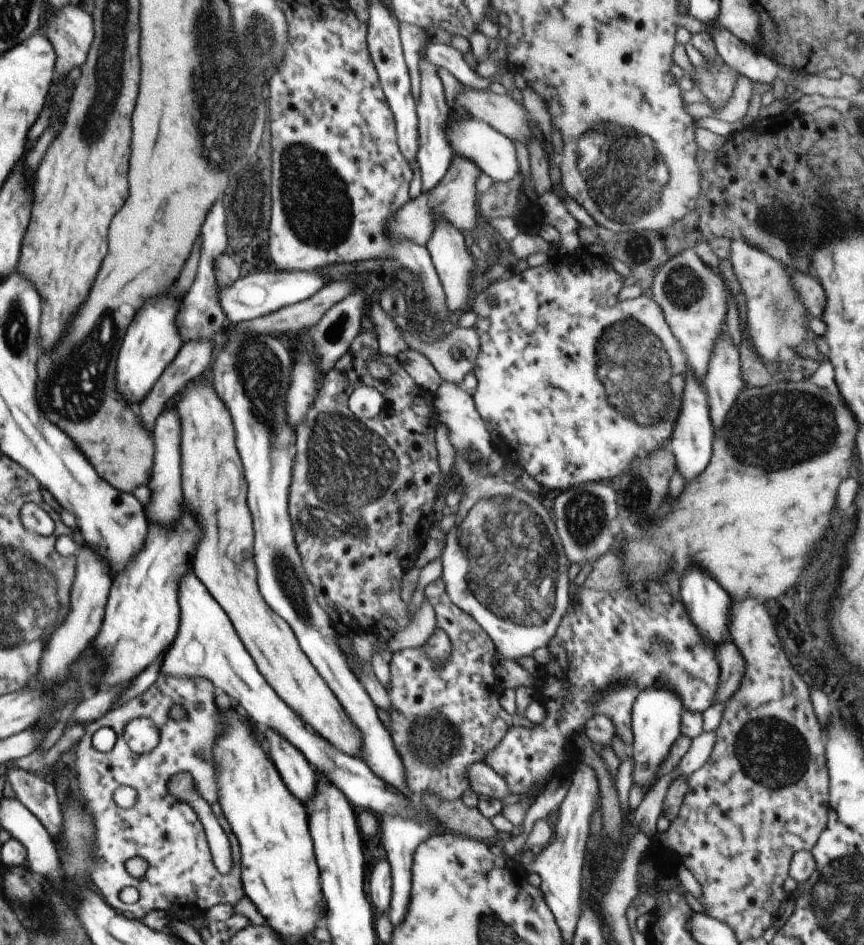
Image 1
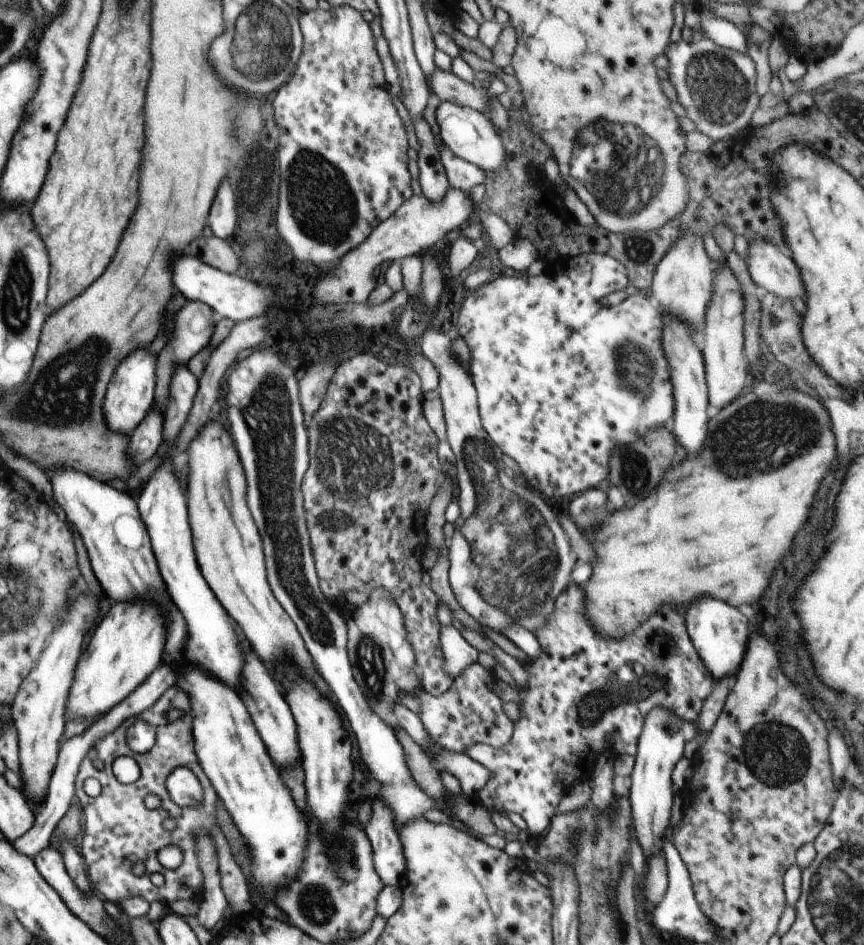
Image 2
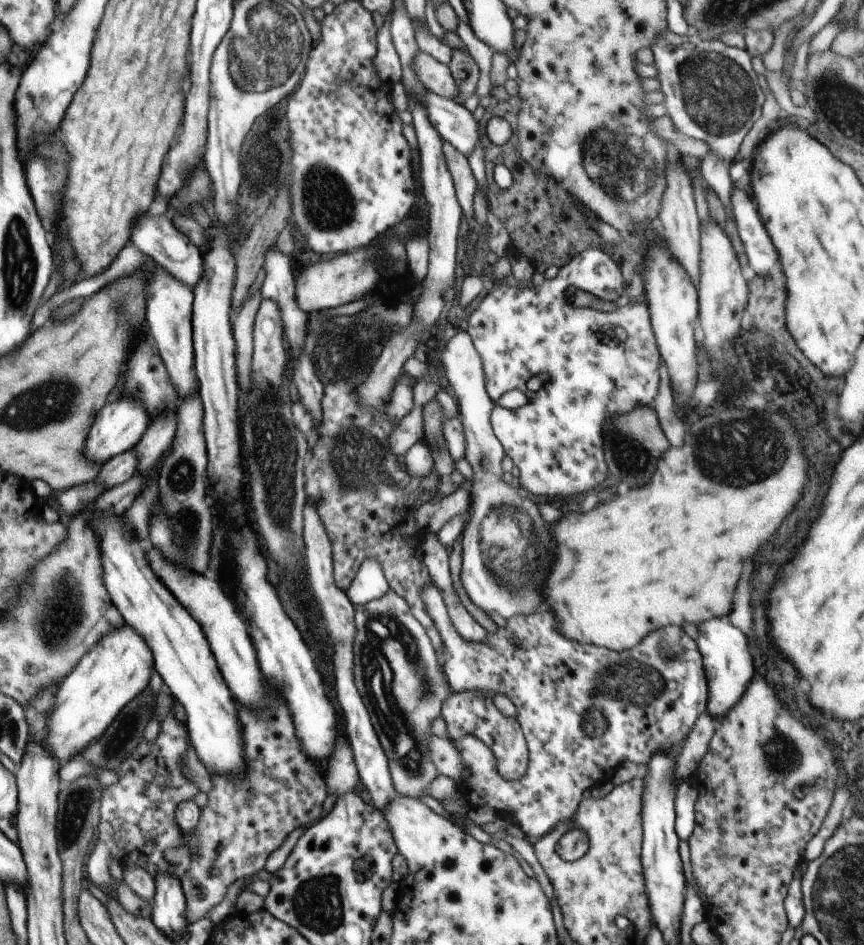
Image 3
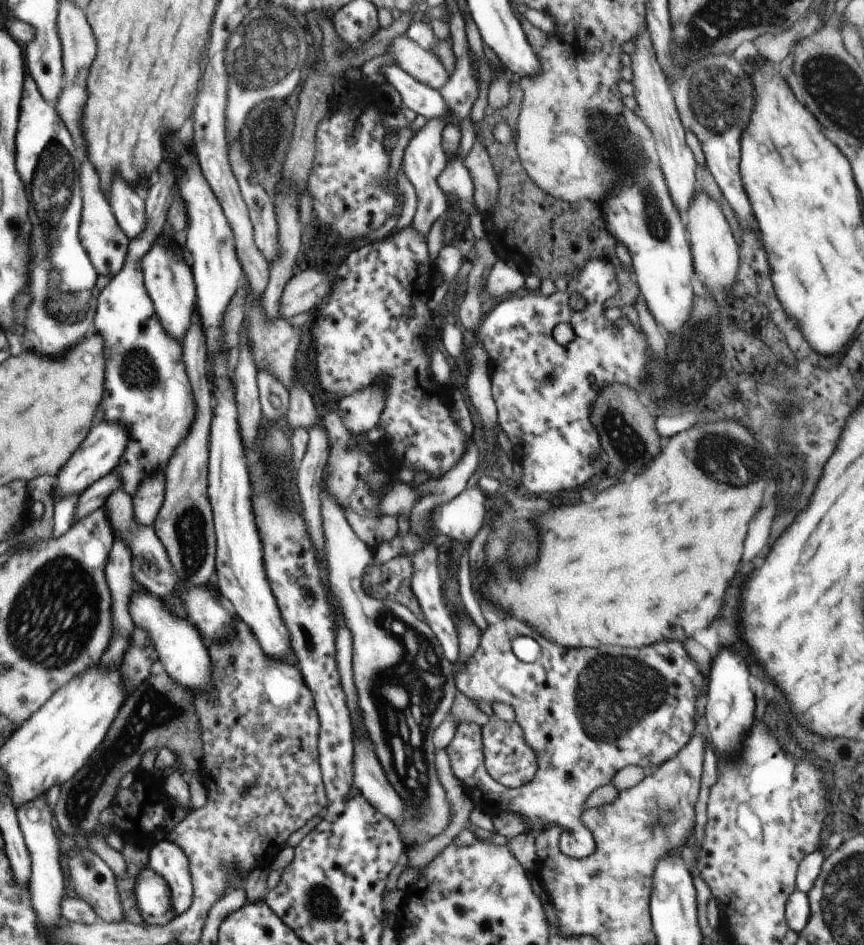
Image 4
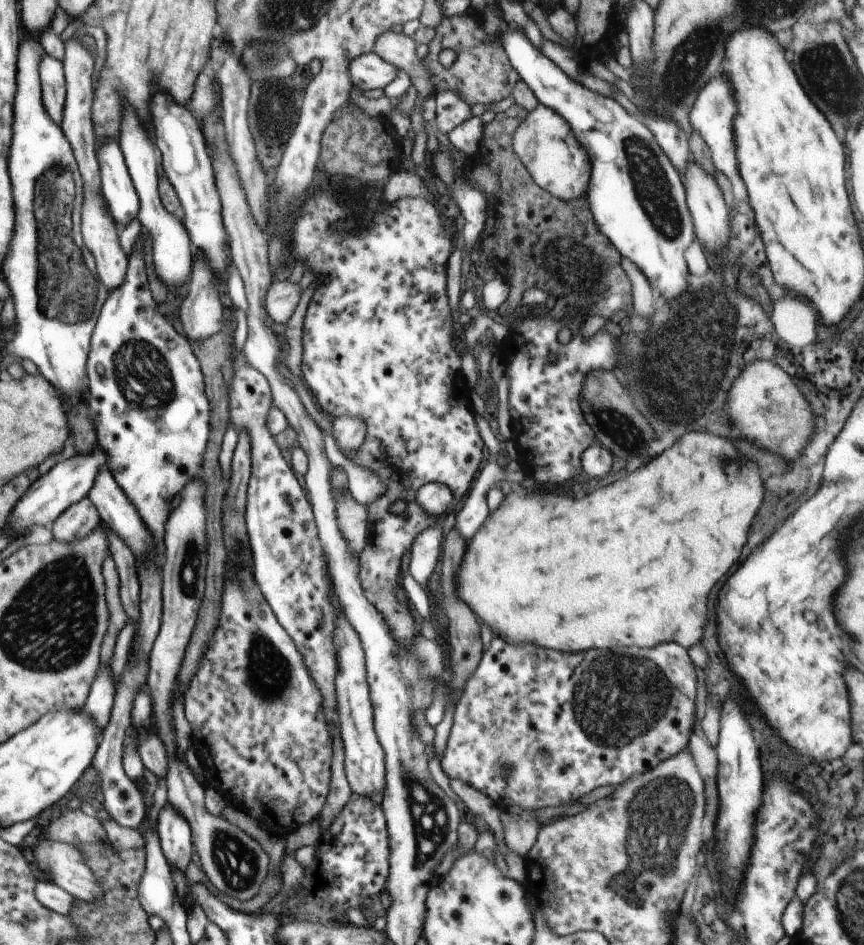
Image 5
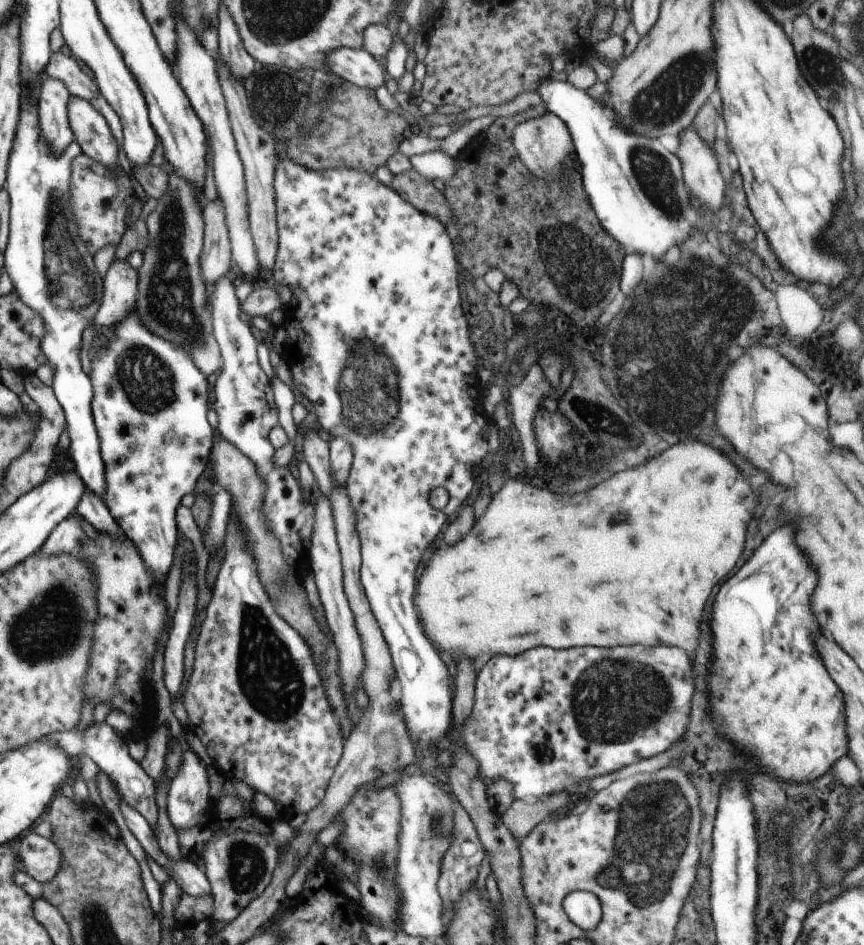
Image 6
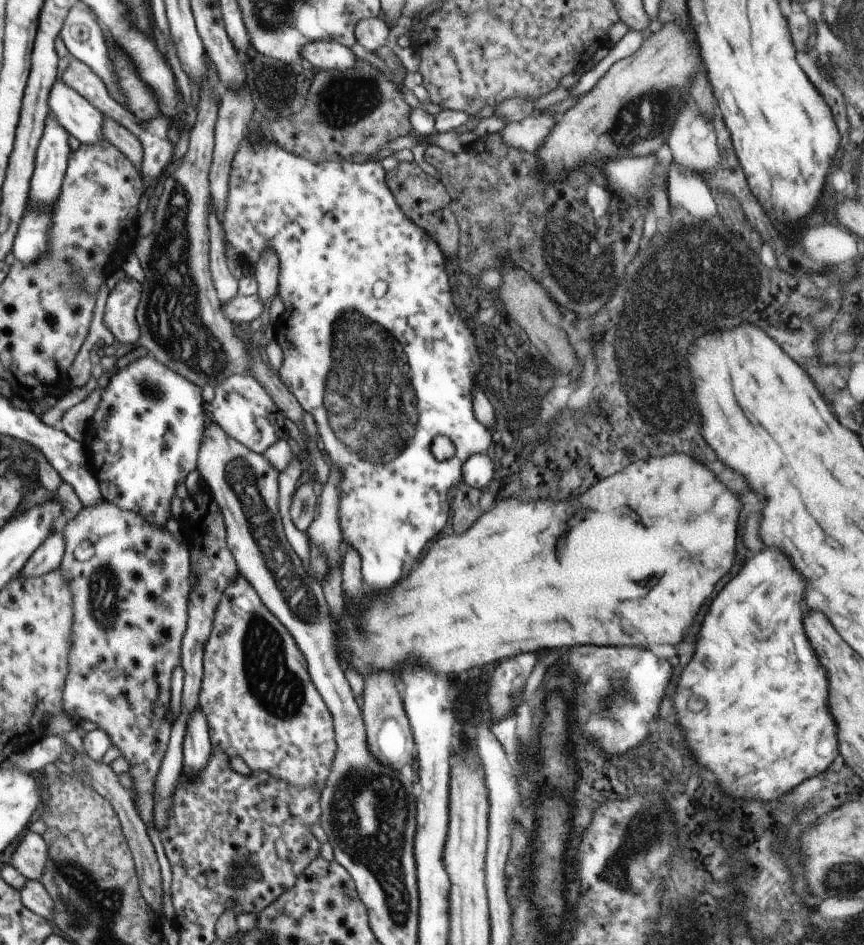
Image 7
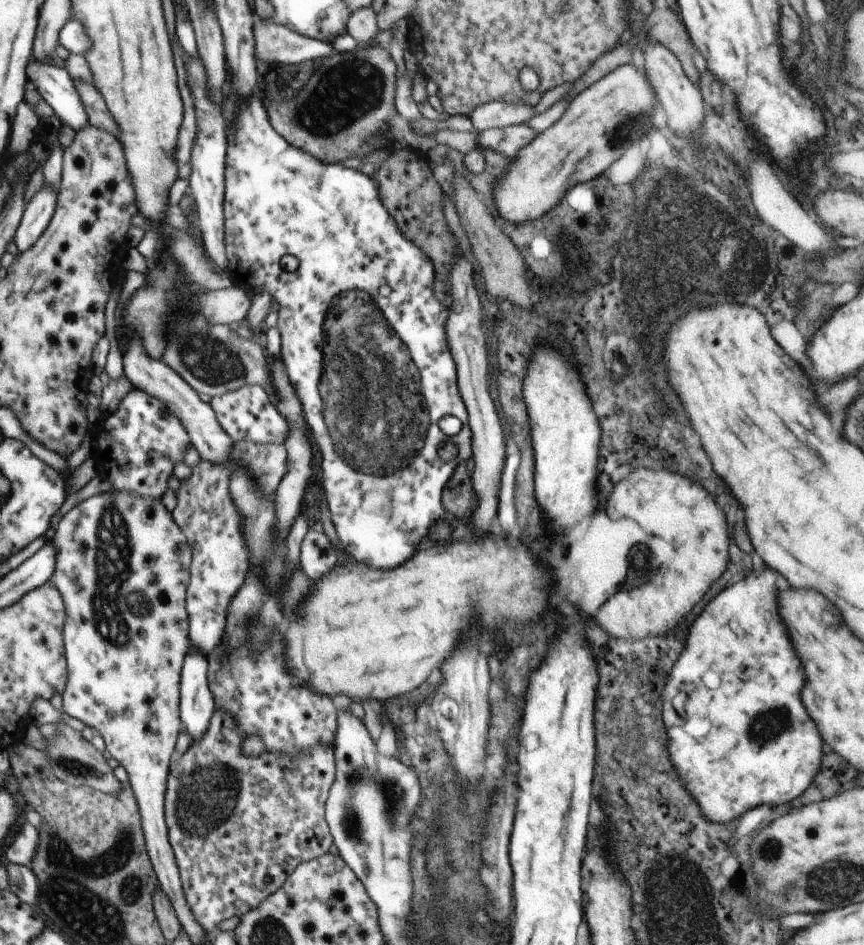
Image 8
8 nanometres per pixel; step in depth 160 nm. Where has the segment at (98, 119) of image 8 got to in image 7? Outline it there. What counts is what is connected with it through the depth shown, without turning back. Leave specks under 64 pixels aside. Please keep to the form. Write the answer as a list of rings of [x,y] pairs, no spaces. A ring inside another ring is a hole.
[[[104,114],[102,128],[104,138],[108,139],[120,152],[123,152],[139,172],[144,149],[138,137],[134,136],[125,126]]]

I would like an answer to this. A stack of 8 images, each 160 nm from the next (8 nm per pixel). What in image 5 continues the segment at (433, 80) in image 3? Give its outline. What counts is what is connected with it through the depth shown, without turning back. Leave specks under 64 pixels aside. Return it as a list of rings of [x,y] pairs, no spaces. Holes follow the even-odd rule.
[[[388,31],[378,36],[373,52],[395,68],[404,70],[411,85],[418,91],[418,97],[424,99],[435,91],[430,80],[432,74],[426,70],[424,60],[417,56],[416,47],[416,42],[411,37]]]

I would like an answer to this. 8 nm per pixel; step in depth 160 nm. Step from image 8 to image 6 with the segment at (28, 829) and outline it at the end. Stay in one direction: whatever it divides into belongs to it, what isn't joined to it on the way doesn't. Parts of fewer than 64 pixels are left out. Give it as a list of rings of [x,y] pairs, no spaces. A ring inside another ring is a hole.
[[[35,832],[20,842],[17,854],[21,867],[38,883],[50,882],[62,866],[60,848]]]

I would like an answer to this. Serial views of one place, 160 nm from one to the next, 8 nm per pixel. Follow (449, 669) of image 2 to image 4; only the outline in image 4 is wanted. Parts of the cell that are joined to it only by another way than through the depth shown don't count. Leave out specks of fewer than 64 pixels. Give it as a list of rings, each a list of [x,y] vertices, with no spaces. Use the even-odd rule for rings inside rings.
[[[426,541],[413,555],[410,555],[410,560],[413,566],[412,576],[411,576],[411,589],[418,599],[420,608],[424,613],[424,618],[426,624],[432,629],[432,632],[436,635],[437,641],[441,644],[443,653],[445,657],[451,662],[453,670],[457,673],[454,675],[455,685],[457,690],[463,692],[472,702],[475,704],[482,700],[482,702],[503,702],[504,704],[510,704],[515,712],[515,721],[520,725],[525,736],[526,744],[534,751],[537,760],[537,769],[532,780],[529,780],[524,786],[517,789],[506,788],[499,782],[496,782],[485,769],[485,756],[482,747],[482,738],[480,726],[477,723],[457,723],[457,729],[454,738],[450,741],[450,744],[445,748],[448,753],[451,769],[454,776],[463,784],[466,788],[467,794],[471,797],[475,806],[487,812],[492,817],[494,815],[499,815],[500,813],[516,813],[527,820],[529,824],[529,830],[534,832],[534,834],[544,830],[546,826],[556,826],[561,828],[561,835],[558,847],[560,851],[572,858],[581,859],[595,851],[595,842],[592,833],[582,824],[581,814],[583,813],[582,805],[586,802],[586,799],[596,788],[600,786],[606,786],[610,784],[613,776],[624,767],[628,765],[638,765],[643,769],[645,768],[656,768],[667,760],[670,760],[673,756],[678,754],[678,751],[686,746],[686,743],[693,737],[694,727],[696,726],[694,721],[694,716],[696,716],[696,700],[702,692],[702,684],[704,684],[704,678],[700,674],[700,668],[697,666],[696,662],[693,662],[686,650],[684,649],[684,644],[680,641],[660,641],[654,643],[653,645],[643,646],[642,648],[635,649],[632,647],[615,647],[615,646],[602,646],[598,648],[584,647],[583,649],[578,648],[578,650],[568,650],[566,648],[556,644],[554,641],[549,641],[544,638],[541,634],[536,632],[530,625],[527,625],[524,621],[518,620],[516,617],[508,616],[506,614],[504,619],[495,625],[488,625],[488,627],[481,632],[481,639],[476,649],[475,654],[465,662],[464,665],[457,664],[457,658],[459,657],[458,648],[458,636],[457,636],[457,625],[456,618],[450,610],[450,604],[445,600],[444,583],[440,577],[440,572],[438,572],[438,546],[430,541]],[[516,637],[530,637],[533,638],[541,646],[541,656],[538,660],[533,663],[522,662],[512,650],[512,639]]]

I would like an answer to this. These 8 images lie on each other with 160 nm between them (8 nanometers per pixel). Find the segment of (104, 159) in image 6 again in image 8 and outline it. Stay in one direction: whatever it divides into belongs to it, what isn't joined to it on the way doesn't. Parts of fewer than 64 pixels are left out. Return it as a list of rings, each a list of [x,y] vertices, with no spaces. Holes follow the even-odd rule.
[[[32,57],[28,62],[26,74],[63,126],[67,125],[78,132],[89,123],[76,84],[65,68],[54,66],[52,63],[38,62]]]

